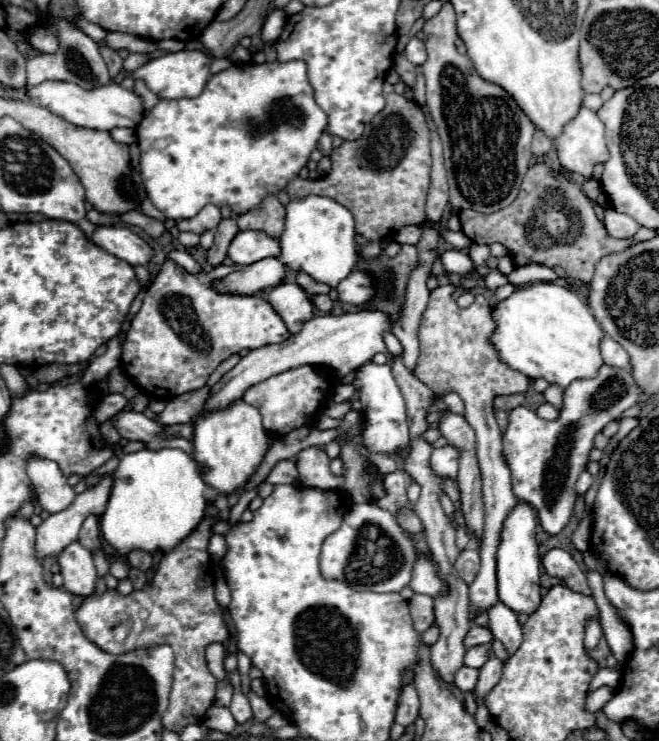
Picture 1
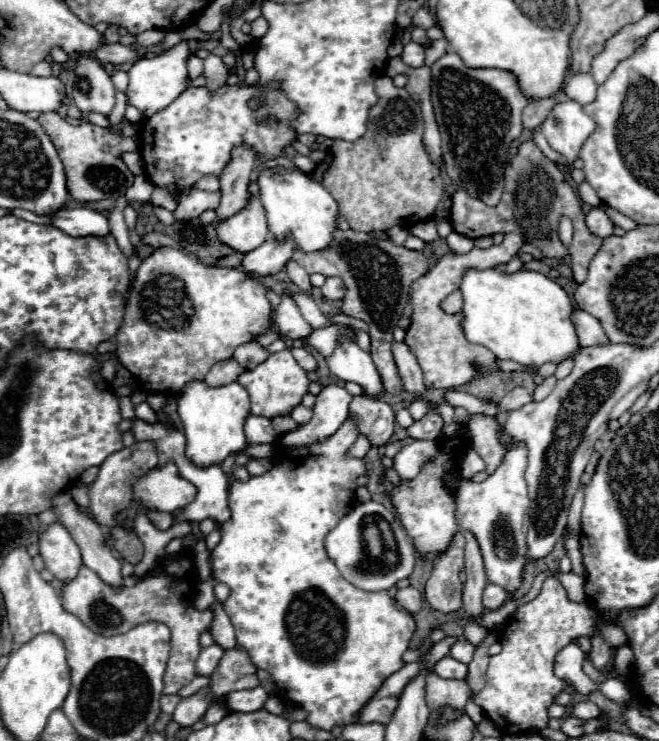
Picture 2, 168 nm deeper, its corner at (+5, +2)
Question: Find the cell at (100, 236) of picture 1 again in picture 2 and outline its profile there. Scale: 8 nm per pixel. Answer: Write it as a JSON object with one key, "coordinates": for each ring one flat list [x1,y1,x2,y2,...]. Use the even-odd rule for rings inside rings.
{"coordinates":[[86,207,60,209,52,213,52,217,54,217,52,225,72,237,108,237,110,235,108,219,102,213,90,211]]}

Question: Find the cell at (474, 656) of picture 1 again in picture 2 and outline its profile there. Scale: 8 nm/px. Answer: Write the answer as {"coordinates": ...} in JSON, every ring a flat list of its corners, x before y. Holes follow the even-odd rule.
{"coordinates":[[460,639,460,641,456,641,456,643,452,645,450,655,452,655,454,659,462,661,462,663,470,663,472,657,474,657,474,651,476,651,476,647,474,647,472,643,468,643,466,639]]}

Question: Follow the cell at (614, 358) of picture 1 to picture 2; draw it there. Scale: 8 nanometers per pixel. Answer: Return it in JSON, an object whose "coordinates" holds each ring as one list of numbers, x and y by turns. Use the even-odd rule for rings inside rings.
{"coordinates":[[576,309,572,315,572,321,576,325,576,333,582,347,594,347,594,345,608,345,608,337,602,329,602,325,586,311]]}

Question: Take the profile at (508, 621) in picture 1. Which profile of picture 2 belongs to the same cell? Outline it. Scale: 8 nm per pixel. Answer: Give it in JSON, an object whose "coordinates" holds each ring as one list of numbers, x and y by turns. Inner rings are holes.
{"coordinates":[[492,583,486,585,486,589,484,589,484,607,486,609,490,609,490,611,500,609,506,603,506,599,508,599,508,593,502,587,492,585]]}

